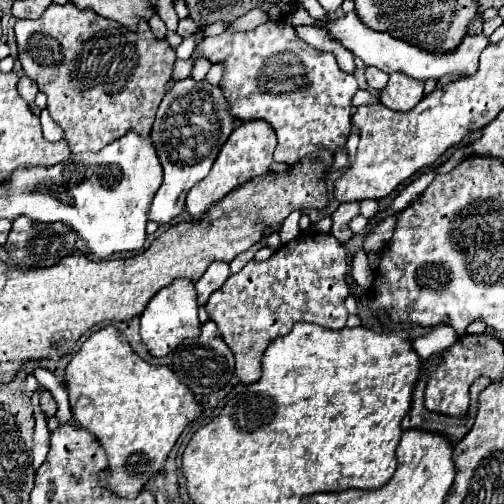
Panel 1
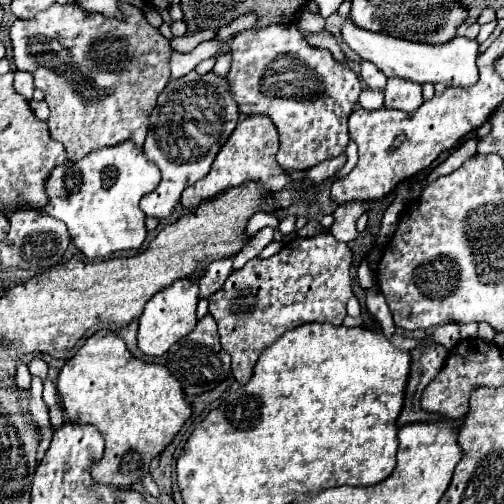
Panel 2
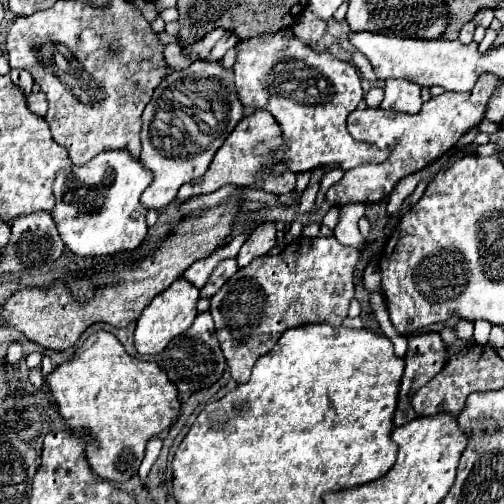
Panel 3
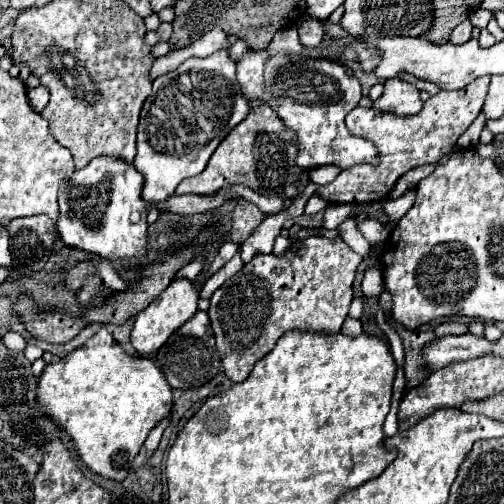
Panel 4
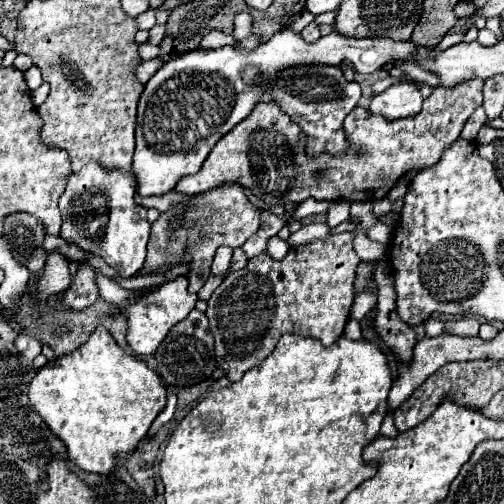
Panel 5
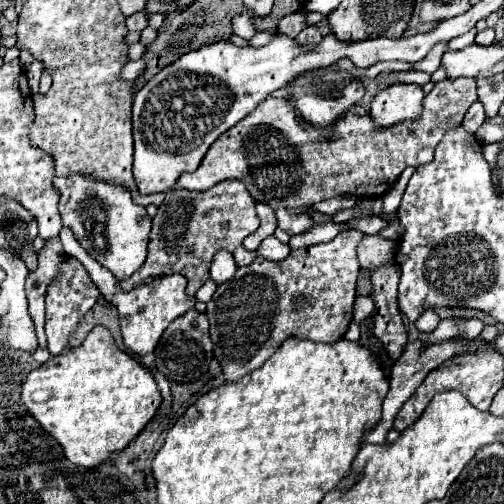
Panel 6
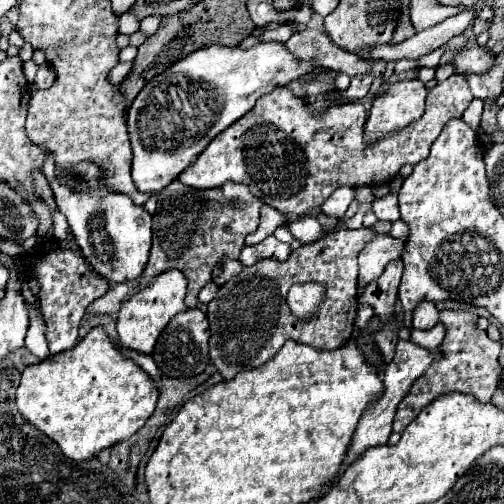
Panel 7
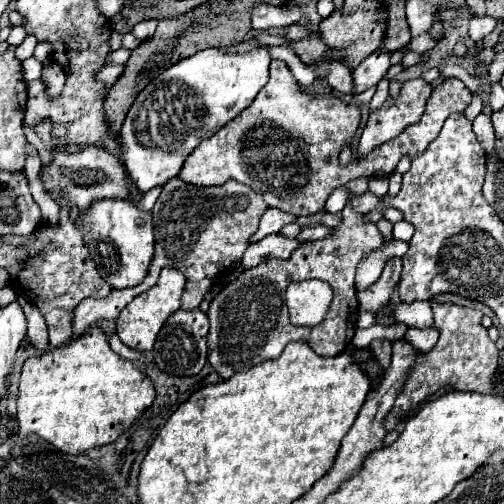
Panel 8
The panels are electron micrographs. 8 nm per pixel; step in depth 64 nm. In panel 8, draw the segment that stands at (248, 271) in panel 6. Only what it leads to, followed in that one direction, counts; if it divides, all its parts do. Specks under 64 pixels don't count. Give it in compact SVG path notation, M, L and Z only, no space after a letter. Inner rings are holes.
M350 204L342 212L340 224L334 232L316 242L302 242L288 260L264 260L256 268L244 270L236 280L228 282L210 302L208 318L208 362L220 374L220 378L230 378L236 372L250 370L252 366L280 356L284 346L292 340L304 340L314 352L322 356L334 356L344 352L356 332L358 308L356 308L356 286L354 274L360 258L382 244L382 236L372 222L364 222L362 214L354 212ZM318 278L330 284L334 298L328 308L326 318L312 328L294 326L288 318L288 308L284 302L284 292L294 280Z

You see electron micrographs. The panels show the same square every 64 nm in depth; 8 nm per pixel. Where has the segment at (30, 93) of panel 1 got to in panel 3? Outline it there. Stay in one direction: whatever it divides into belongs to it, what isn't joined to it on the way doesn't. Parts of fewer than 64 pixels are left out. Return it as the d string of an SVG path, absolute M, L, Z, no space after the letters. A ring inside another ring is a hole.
M12 70L10 76L12 76L12 82L14 82L26 96L32 92L34 80L32 80L32 76L30 76L28 72L24 72L24 70Z

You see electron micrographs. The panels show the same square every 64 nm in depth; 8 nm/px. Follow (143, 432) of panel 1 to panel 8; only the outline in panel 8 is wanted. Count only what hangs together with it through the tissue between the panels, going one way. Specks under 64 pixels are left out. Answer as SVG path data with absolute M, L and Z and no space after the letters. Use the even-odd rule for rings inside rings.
M94 326L72 340L68 348L48 350L24 362L18 386L20 438L38 434L60 452L84 454L90 448L114 442L152 406L154 398L152 380L112 352L108 336Z

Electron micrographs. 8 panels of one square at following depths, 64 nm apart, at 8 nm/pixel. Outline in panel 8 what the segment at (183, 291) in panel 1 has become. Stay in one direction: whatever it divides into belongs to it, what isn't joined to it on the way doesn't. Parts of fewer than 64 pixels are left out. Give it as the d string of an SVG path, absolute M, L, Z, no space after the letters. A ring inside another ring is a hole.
M164 268L160 272L158 282L150 290L146 290L140 296L136 296L130 304L126 304L120 312L120 316L116 318L116 332L118 332L120 340L128 348L138 350L138 352L152 350L154 340L156 340L160 328L164 326L164 322L168 320L168 316L174 314L176 310L180 310L180 296L182 296L184 284L186 284L186 278L184 278L184 274L180 270Z

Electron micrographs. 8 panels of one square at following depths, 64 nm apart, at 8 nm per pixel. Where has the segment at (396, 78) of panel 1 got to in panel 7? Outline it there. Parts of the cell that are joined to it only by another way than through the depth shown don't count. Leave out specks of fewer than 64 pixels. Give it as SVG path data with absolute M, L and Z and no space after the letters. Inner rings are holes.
M420 80L390 84L382 94L374 98L366 122L366 142L398 132L406 124L418 120L424 114L426 94L428 90Z

